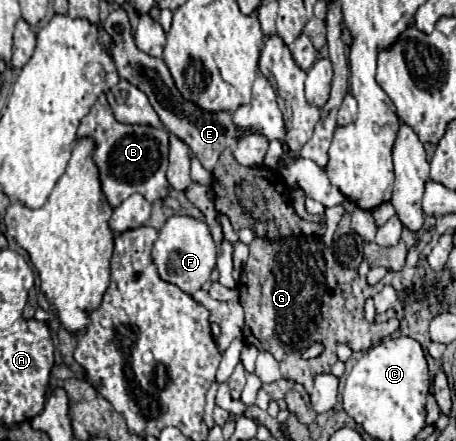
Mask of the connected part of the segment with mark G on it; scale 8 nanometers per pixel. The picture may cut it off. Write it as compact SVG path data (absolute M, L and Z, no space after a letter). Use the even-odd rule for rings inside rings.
M292 236L278 242L254 238L250 244L248 262L242 268L240 282L240 304L246 314L244 322L244 340L254 344L258 350L270 352L282 366L282 374L286 380L300 382L306 392L312 392L312 380L316 374L328 374L336 362L336 346L348 344L354 352L368 350L382 340L380 332L374 332L374 324L368 324L364 318L364 304L370 296L374 296L374 288L366 284L364 278L358 276L356 270L348 270L334 262L332 252L328 252L320 238L302 238ZM314 342L322 342L324 352L316 358L304 360L302 352Z

